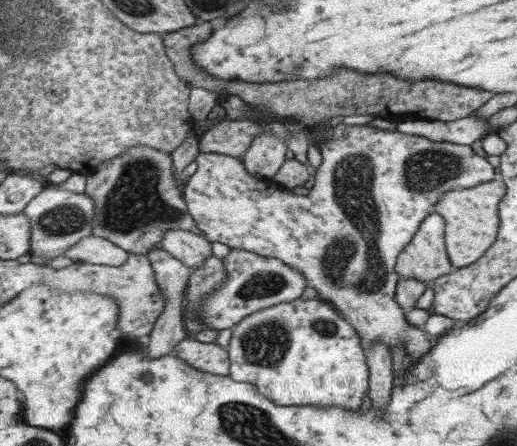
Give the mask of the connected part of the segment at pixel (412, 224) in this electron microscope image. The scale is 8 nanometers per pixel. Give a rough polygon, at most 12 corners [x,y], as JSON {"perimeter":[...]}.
{"perimeter":[[319,124],[309,194],[201,153],[210,241],[275,257],[409,365],[433,348],[396,265],[471,145]]}

